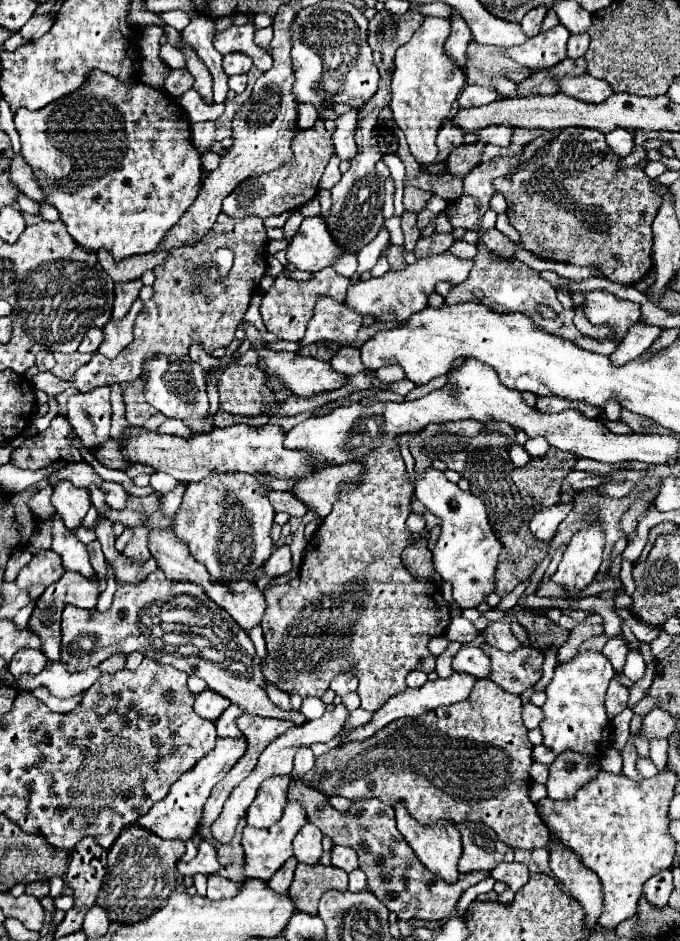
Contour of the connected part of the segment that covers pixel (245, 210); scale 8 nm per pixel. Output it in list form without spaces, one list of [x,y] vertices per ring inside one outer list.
[[[318,120],[318,124],[310,130],[302,130],[296,134],[292,142],[292,160],[278,170],[272,170],[268,174],[260,174],[256,178],[250,178],[242,182],[232,194],[224,198],[222,212],[232,216],[232,218],[248,218],[248,216],[258,216],[260,220],[266,220],[270,216],[278,216],[286,210],[298,210],[302,208],[308,200],[312,200],[318,192],[318,182],[324,174],[324,168],[328,166],[330,156],[336,152],[332,138],[324,124]]]

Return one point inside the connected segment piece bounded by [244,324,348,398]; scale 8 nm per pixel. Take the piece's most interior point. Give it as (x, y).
(306, 377)

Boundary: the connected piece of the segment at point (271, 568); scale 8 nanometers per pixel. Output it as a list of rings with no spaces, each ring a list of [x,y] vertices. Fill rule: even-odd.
[[[284,544],[280,548],[276,548],[272,552],[272,556],[264,562],[262,566],[264,574],[270,576],[270,578],[276,578],[276,576],[284,576],[292,570],[292,556],[290,556],[290,548]]]

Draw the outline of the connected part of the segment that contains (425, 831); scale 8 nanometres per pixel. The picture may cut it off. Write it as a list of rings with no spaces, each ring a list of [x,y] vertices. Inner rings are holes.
[[[402,804],[394,806],[396,810],[396,822],[398,822],[398,830],[404,836],[404,840],[408,842],[408,846],[414,850],[414,854],[418,856],[418,860],[436,876],[440,876],[444,882],[454,884],[458,880],[458,860],[462,856],[462,838],[460,832],[454,828],[454,824],[440,820],[434,826],[422,826],[418,824],[412,816],[408,816],[408,812],[404,810]]]

